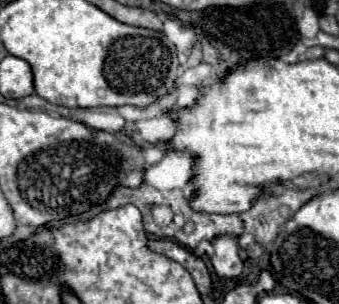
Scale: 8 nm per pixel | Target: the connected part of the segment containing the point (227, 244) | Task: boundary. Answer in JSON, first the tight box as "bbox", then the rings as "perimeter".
{"bbox":[211,236,243,278],"perimeter":[[[217,236],[213,240],[211,264],[221,278],[235,278],[241,274],[243,262],[239,260],[239,248],[231,236]]]}

